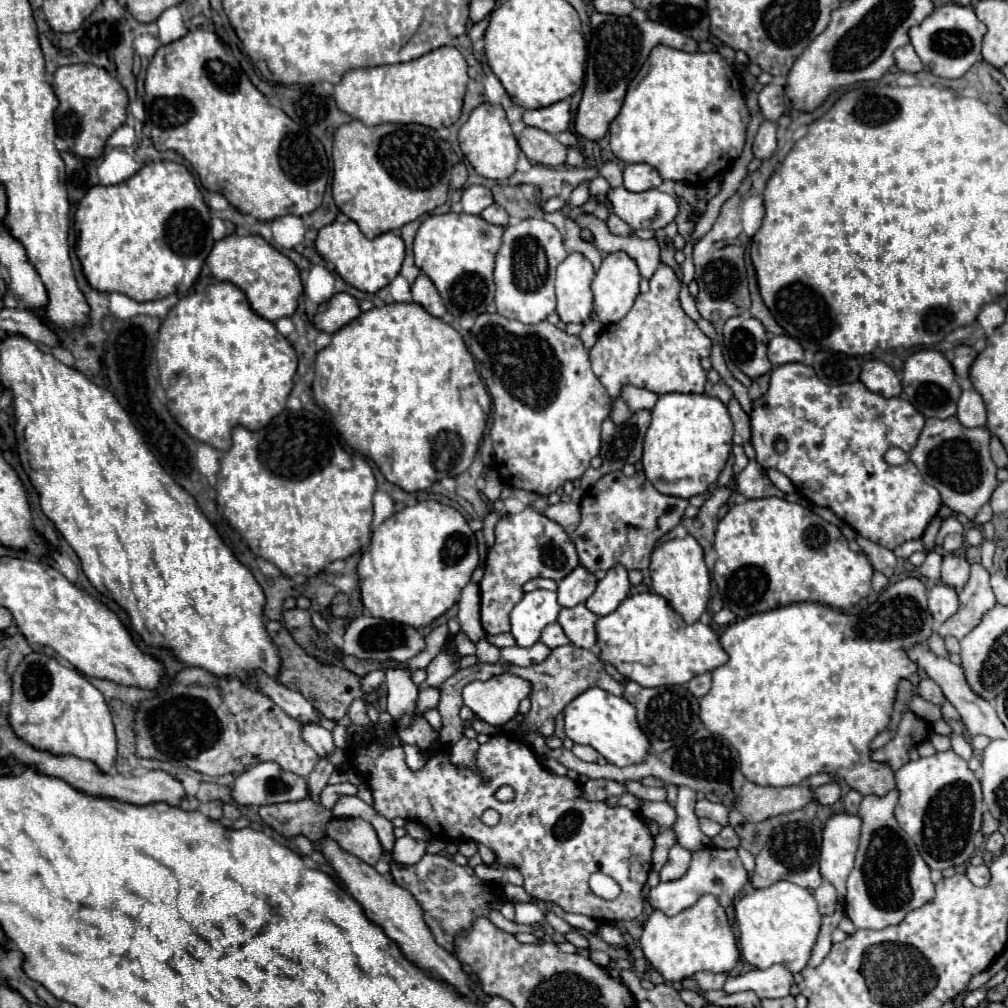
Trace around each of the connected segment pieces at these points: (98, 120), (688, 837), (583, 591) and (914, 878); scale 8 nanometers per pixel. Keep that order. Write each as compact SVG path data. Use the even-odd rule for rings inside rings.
M63 65L55 71L51 85L59 99L59 107L55 111L57 135L79 157L101 157L107 137L127 119L127 91L115 77L97 65Z
M689 787L679 789L679 797L675 801L677 819L672 827L677 836L677 843L692 853L711 845L711 839L705 837L705 833L701 833L699 829L695 801L695 791L691 791Z
M583 565L573 569L565 579L559 581L557 593L559 593L559 605L563 607L575 607L579 603L585 603L597 585L597 579L593 573L589 573Z
M889 791L885 797L863 797L859 807L861 817L861 841L855 859L855 869L847 881L845 915L857 929L885 929L897 925L905 915L921 905L933 901L935 885L929 877L929 867L921 859L915 843L899 829L895 821L895 805L899 793Z

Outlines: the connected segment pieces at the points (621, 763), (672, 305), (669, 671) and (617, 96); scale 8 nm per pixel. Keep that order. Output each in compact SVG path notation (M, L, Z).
M599 687L587 689L575 701L565 707L565 733L573 743L589 745L597 749L609 763L617 767L627 767L645 761L649 755L649 739L641 733L637 725L637 711L623 697L615 697Z
M659 265L649 283L649 293L637 295L631 311L619 323L605 327L591 349L591 367L611 397L609 417L615 425L629 421L633 415L621 399L625 385L645 387L655 393L703 393L707 383L699 359L711 355L711 339L681 309L679 277L671 267Z
M657 593L627 597L613 613L597 619L595 631L599 659L611 663L625 679L637 681L641 687L681 685L695 675L721 667L729 659L709 625L699 621L687 625Z
M603 13L591 15L591 41L587 49L585 87L583 87L583 99L575 115L575 133L579 137L585 137L589 141L601 141L607 135L611 121L617 117L621 109L629 81L633 81L641 65L647 61L651 49L657 45L667 45L689 53L697 51L697 41L685 37L683 33L667 25L649 19L637 23L631 17L615 17Z

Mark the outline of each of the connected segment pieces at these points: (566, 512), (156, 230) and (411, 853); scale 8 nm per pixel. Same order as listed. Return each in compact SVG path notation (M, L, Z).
M567 501L567 503L557 503L557 505L549 505L547 511L543 511L545 517L549 517L551 521L555 521L557 525L561 525L565 529L565 533L573 533L581 521L581 513L579 513L579 505Z
M147 163L139 173L119 185L95 185L79 201L73 218L77 235L75 255L81 261L89 285L103 293L123 293L135 301L155 301L171 293L187 293L207 259L205 235L209 229L209 207L199 193L193 175L179 163Z
M409 835L395 839L395 845L391 849L391 857L399 865L415 865L423 855L425 855L425 841L417 841Z

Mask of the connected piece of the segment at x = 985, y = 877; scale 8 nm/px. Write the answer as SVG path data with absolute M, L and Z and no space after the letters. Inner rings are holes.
M967 865L967 877L969 877L969 881L973 885L985 887L989 883L989 879L991 879L991 873L989 873L989 867L987 865L979 865L979 867Z

